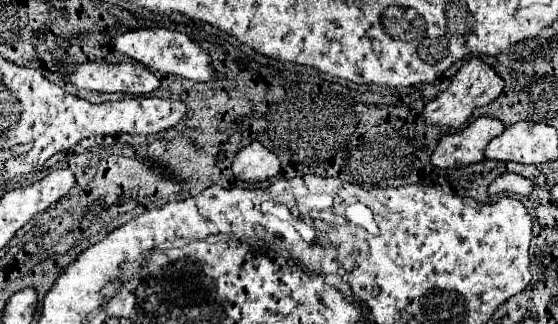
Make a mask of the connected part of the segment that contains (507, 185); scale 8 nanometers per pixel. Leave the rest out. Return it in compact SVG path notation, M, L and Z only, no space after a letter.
M501 174L491 182L491 186L487 188L487 194L497 196L499 192L509 192L509 194L517 194L517 196L529 196L533 192L533 188L537 188L537 186L529 178L523 178L519 174Z

